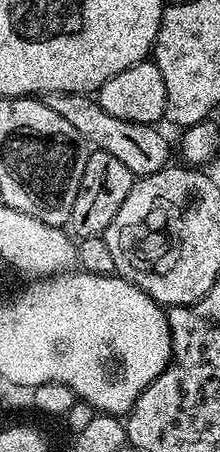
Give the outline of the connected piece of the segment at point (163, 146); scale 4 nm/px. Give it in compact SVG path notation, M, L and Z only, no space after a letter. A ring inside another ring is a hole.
M49 92L46 93L45 103L77 134L81 134L87 139L88 145L92 149L99 149L111 154L117 158L122 165L127 166L135 178L148 176L154 172L160 172L163 168L168 167L167 160L173 156L173 148L167 145L167 140L158 131L160 130L154 124L142 124L141 122L125 122L125 118L113 118L113 114L105 114L101 106L90 95L81 92Z

